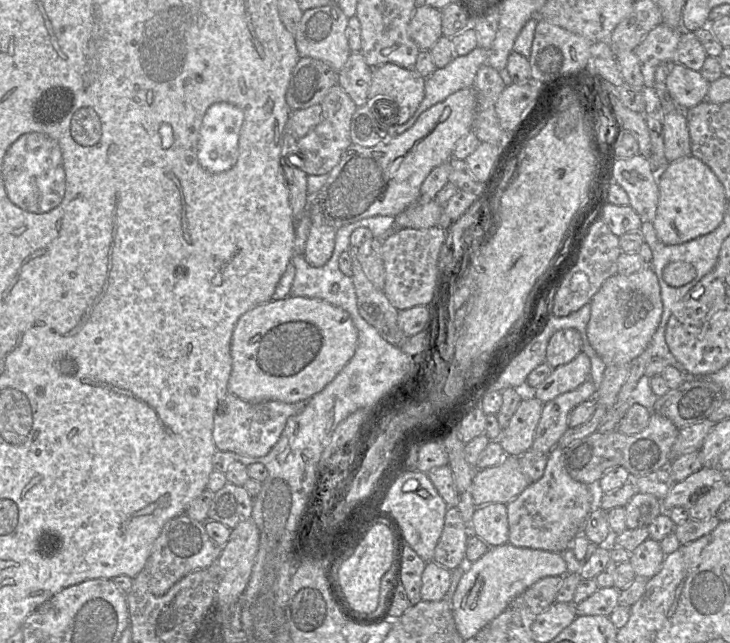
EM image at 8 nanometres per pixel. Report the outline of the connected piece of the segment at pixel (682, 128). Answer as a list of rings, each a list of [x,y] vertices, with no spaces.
[[[675,110],[664,115],[663,136],[664,154],[668,163],[691,155],[685,110]]]

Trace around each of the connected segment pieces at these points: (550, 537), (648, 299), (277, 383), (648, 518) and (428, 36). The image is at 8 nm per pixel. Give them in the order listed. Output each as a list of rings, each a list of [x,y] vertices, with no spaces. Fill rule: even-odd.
[[[554,447],[547,455],[543,476],[530,484],[507,504],[509,538],[508,543],[523,548],[541,549],[563,553],[572,541],[583,533],[585,522],[594,507],[598,506],[598,488],[574,480],[565,468],[565,448]]]
[[[650,265],[631,275],[615,274],[604,281],[590,300],[588,341],[606,367],[628,366],[649,346],[662,312],[660,285]]]
[[[287,296],[245,312],[237,321],[231,339],[232,370],[228,392],[250,403],[270,400],[307,401],[329,384],[355,354],[358,331],[347,311],[318,298]]]
[[[637,493],[625,506],[628,529],[648,527],[662,513],[661,500],[652,494]]]
[[[427,4],[417,7],[408,25],[408,34],[420,50],[430,50],[443,35],[441,10]]]

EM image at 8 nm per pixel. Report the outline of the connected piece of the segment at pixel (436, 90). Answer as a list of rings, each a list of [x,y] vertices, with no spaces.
[[[476,47],[466,55],[455,55],[445,67],[437,68],[432,74],[425,77],[425,95],[413,116],[402,125],[393,125],[383,130],[381,137],[405,132],[431,106],[444,101],[458,90],[472,87],[478,70],[487,63],[488,57],[488,49]]]

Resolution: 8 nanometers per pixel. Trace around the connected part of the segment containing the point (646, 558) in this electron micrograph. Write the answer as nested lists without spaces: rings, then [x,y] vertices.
[[[648,538],[630,553],[629,562],[636,576],[650,579],[660,570],[665,556],[659,542]]]

